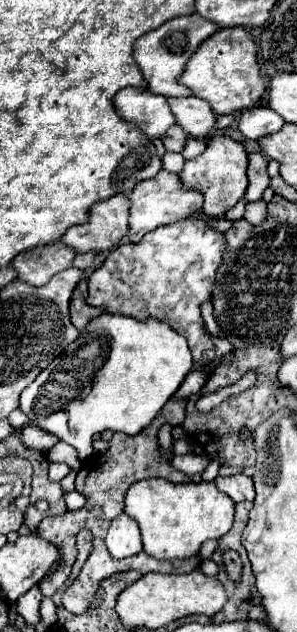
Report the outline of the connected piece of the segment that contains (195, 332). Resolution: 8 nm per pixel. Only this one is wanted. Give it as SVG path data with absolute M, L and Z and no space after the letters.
M191 216L183 218L175 224L159 226L153 232L145 234L139 244L123 244L119 248L113 248L105 262L91 274L89 278L89 296L87 302L91 306L105 306L107 312L133 316L137 320L145 318L157 318L167 322L173 330L177 330L181 336L187 338L191 354L195 364L203 364L203 360L215 360L215 348L211 344L211 338L203 332L203 318L201 318L201 304L211 298L215 272L221 264L221 256L225 252L225 236L221 232L215 232L207 226L205 218Z

